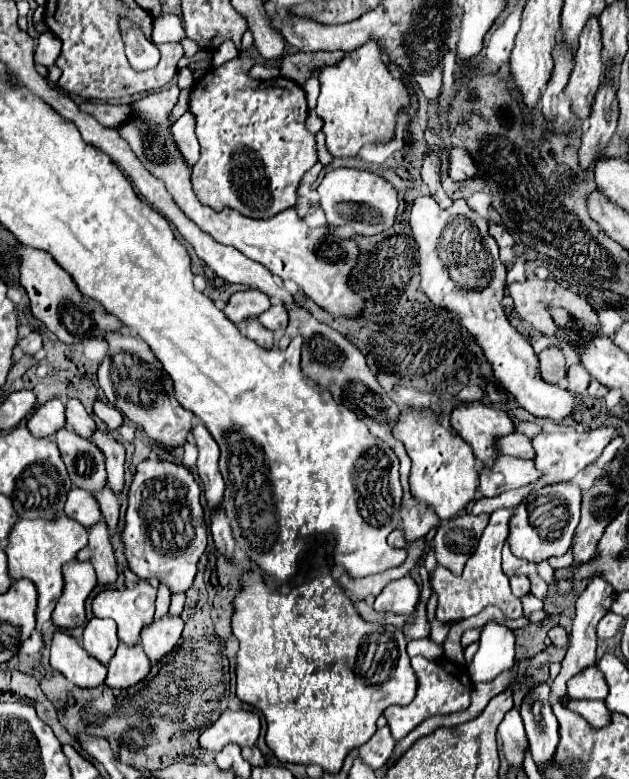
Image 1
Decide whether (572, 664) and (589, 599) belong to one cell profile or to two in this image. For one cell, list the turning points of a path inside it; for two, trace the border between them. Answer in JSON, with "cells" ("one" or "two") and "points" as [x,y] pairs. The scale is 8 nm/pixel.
{"cells":"one","points":[[579,632]]}

